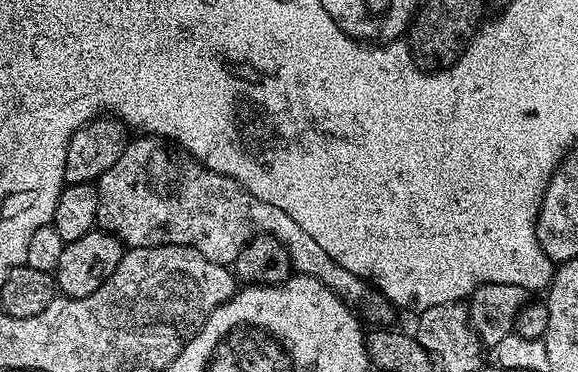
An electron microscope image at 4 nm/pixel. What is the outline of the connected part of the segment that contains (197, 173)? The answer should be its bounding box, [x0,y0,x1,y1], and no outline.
[95,135,395,323]

